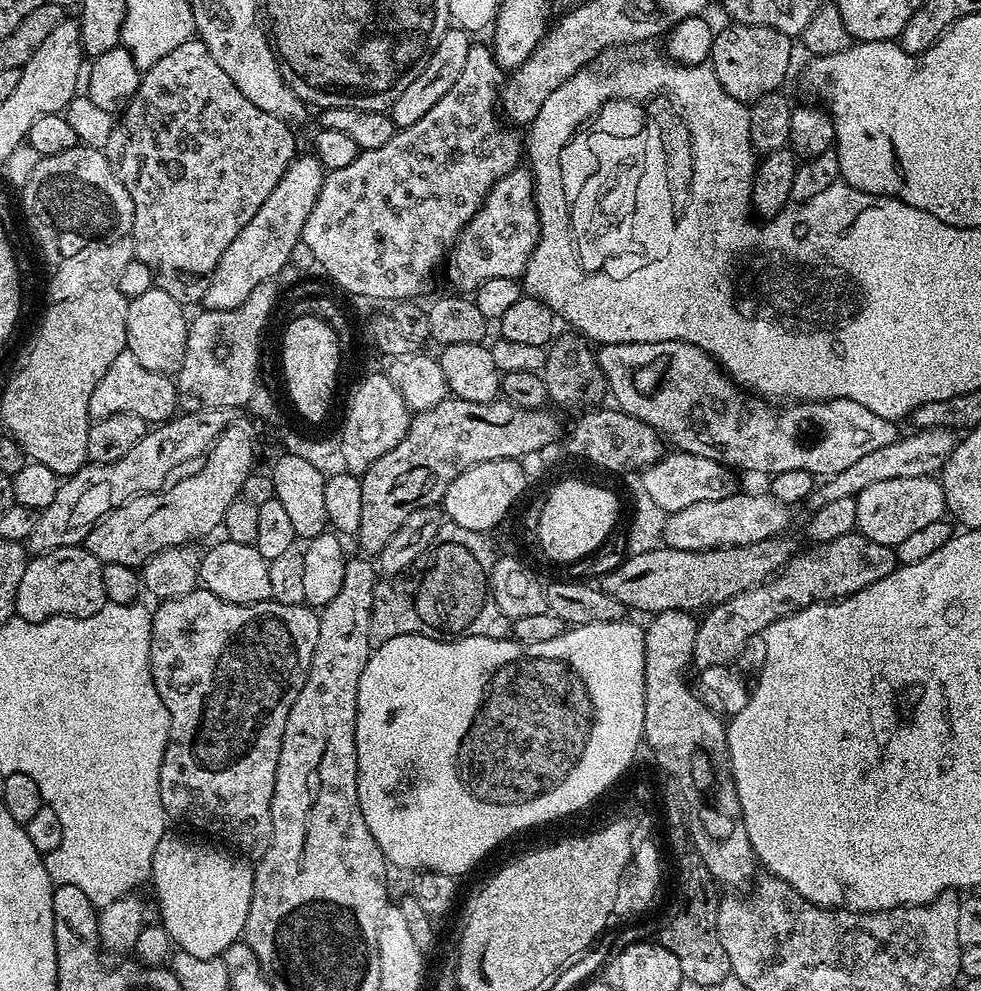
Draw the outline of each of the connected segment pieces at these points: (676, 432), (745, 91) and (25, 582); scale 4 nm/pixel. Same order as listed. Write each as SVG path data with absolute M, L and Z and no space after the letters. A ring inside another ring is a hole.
M681 340L600 344L596 360L607 391L616 399L613 400L615 407L638 418L638 422L646 422L673 449L718 460L725 466L733 464L744 472L765 472L768 478L782 474L782 470L806 470L811 476L827 478L848 469L865 454L890 446L890 442L902 435L901 429L896 429L899 428L897 421L878 418L874 410L866 410L866 406L850 402L850 398L805 400L780 408L784 406L773 406L767 399L745 394L715 358Z
M735 22L727 25L715 33L712 37L712 54L710 63L712 69L718 74L718 82L730 94L730 98L738 98L742 103L751 105L753 100L762 98L762 94L770 94L781 87L780 83L788 76L788 67L792 64L793 37L782 34L773 28L766 26L750 26L749 24L738 24Z
M83 546L59 548L49 552L33 555L26 566L26 574L22 574L22 582L18 586L16 599L16 616L30 622L42 622L52 616L92 616L102 610L105 604L102 572L104 565L94 554L90 554Z

